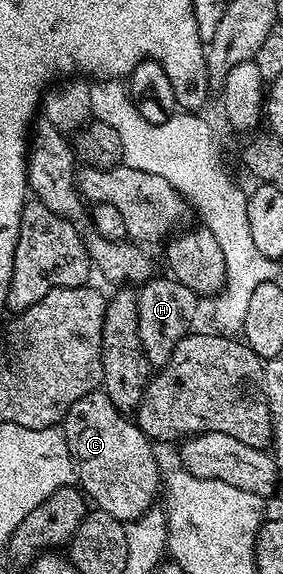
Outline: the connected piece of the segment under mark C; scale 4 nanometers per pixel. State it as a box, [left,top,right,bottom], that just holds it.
[60,389,160,524]

